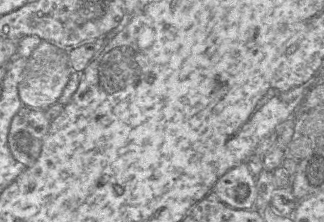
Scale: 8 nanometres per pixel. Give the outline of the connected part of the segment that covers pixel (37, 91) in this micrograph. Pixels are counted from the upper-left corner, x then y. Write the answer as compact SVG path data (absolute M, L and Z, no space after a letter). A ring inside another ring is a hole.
M42 40L26 61L18 84L18 95L26 107L45 110L57 103L67 85L73 69L71 67L68 49L60 48L48 41Z

